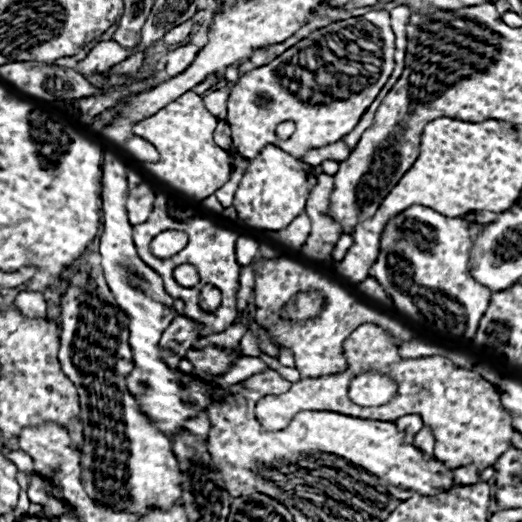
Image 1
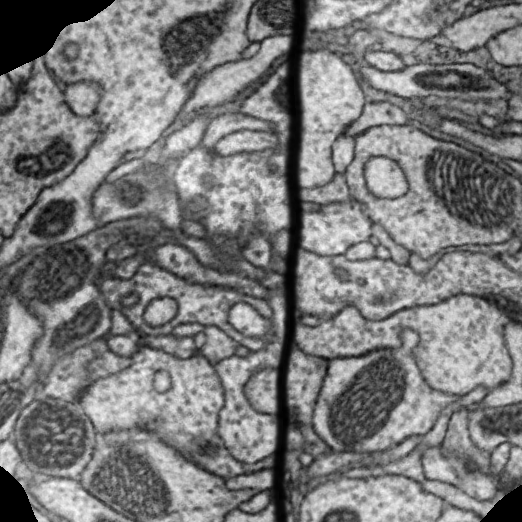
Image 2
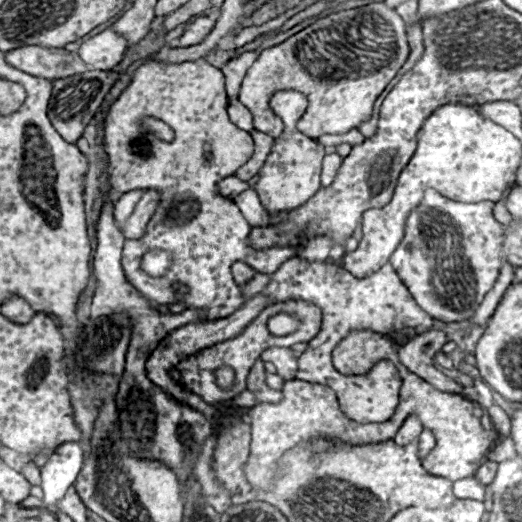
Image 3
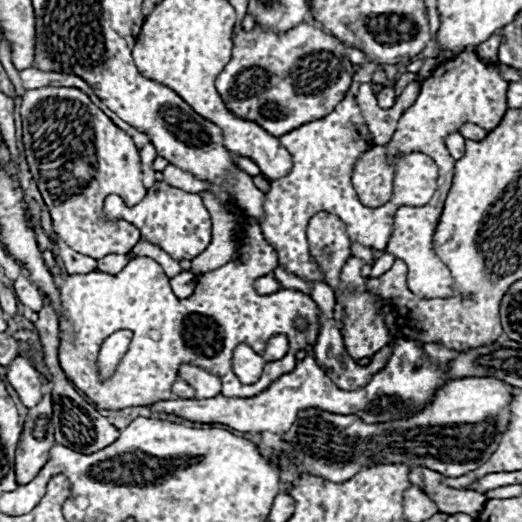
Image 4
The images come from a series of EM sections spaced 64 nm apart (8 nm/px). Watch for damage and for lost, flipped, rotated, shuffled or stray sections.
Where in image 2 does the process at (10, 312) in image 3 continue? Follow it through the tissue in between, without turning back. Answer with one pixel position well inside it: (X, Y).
(81, 98)

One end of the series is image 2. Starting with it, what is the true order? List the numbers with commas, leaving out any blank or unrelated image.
2, 3, 4, 1

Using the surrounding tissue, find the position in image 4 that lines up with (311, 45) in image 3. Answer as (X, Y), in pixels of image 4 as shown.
(55, 180)

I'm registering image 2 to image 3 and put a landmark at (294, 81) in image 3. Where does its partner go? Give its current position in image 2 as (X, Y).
(406, 169)

